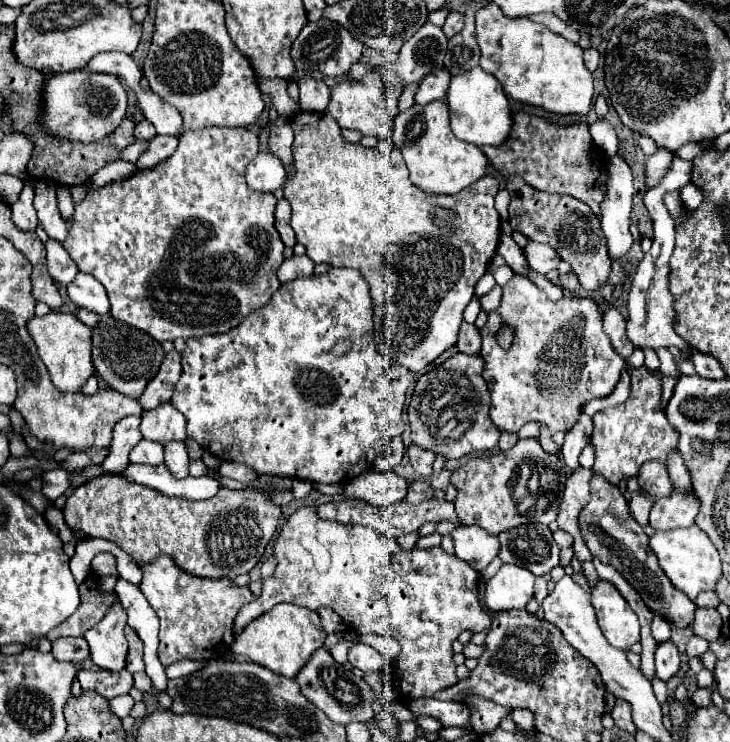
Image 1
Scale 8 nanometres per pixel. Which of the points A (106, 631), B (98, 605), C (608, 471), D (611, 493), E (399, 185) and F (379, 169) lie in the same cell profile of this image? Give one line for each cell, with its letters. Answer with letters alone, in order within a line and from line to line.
A
B
C
D
E F

